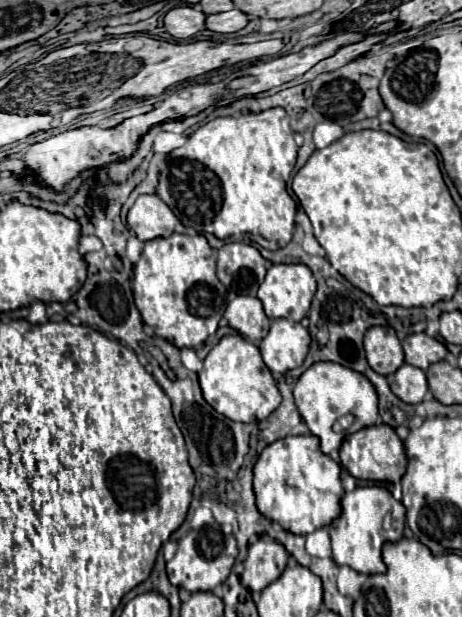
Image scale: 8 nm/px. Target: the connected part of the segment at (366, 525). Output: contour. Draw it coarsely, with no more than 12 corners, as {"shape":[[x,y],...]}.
{"shape":[[380,485],[342,497],[328,525],[332,557],[358,573],[384,573],[382,545],[403,537],[384,515],[406,509]]}

